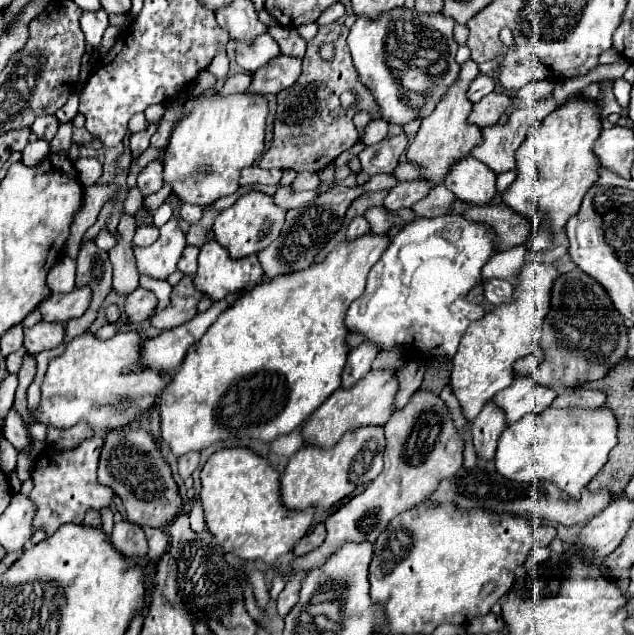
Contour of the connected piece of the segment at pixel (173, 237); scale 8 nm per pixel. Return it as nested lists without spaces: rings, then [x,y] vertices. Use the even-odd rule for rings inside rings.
[[[172,193],[169,199],[173,207],[173,215],[171,220],[161,228],[161,236],[157,238],[157,242],[153,242],[147,248],[139,248],[131,244],[135,258],[137,258],[139,274],[147,274],[147,276],[161,278],[161,280],[165,280],[171,272],[175,272],[177,262],[187,246],[185,234],[179,228],[179,218],[177,218],[180,201]]]

